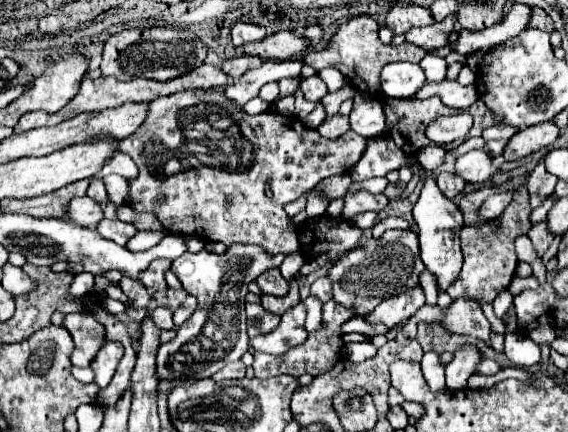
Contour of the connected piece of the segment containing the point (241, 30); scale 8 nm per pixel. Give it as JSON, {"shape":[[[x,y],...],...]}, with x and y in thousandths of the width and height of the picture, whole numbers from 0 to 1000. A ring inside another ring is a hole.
{"shape":[[[417,51],[417,56],[407,65],[407,88],[410,88],[410,102],[414,102],[414,106],[428,106],[428,102],[435,102],[435,97],[452,97],[452,93],[463,93],[467,83],[470,83],[467,65],[449,60],[449,56]]]}

